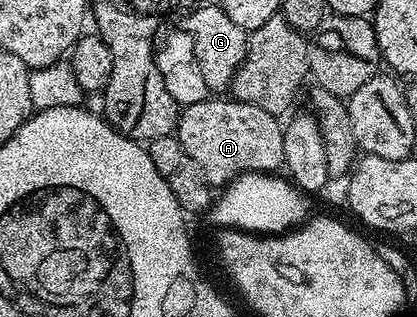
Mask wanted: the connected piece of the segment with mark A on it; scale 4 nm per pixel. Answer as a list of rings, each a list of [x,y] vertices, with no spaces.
[[[211,96],[200,100],[200,104],[181,107],[176,137],[211,187],[225,188],[241,174],[274,174],[283,169],[283,127],[275,115],[256,108],[256,104]]]

